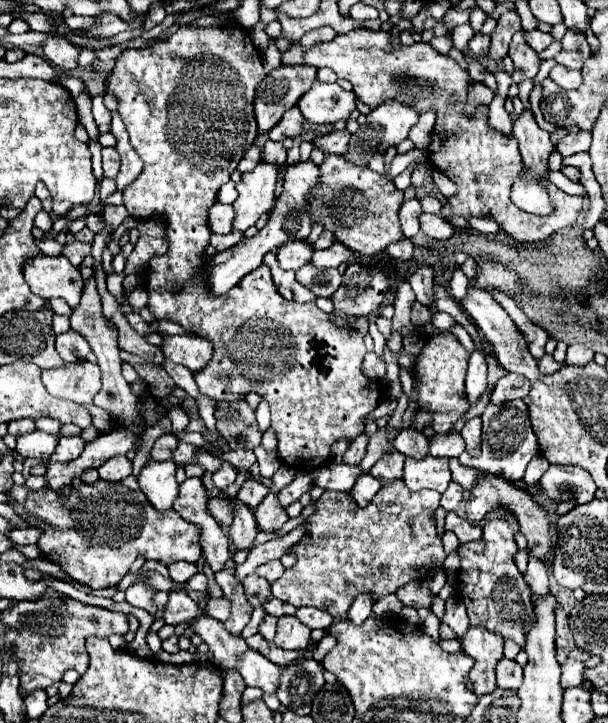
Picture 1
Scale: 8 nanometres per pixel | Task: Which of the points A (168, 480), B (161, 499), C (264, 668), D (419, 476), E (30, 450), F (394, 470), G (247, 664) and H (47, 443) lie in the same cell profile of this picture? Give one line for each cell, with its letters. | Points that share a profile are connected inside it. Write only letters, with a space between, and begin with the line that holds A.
A B
C G
D
E H
F

